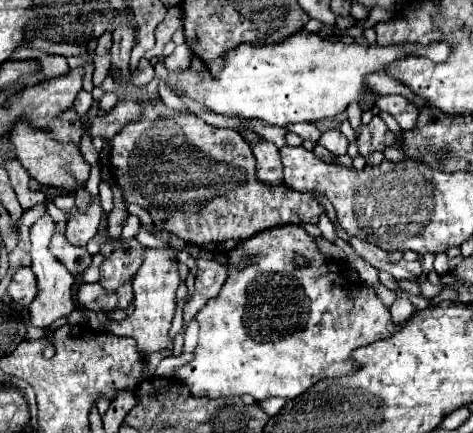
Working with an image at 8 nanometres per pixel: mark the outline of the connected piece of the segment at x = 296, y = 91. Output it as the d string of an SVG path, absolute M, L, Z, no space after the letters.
M306 30L296 32L278 44L240 44L224 52L220 76L214 76L206 66L196 70L192 66L184 70L168 70L166 84L172 92L180 90L188 100L204 104L208 110L222 116L258 118L272 126L286 126L290 122L314 122L322 118L334 118L346 110L354 100L368 110L374 102L372 94L360 98L364 76L374 70L384 70L388 62L402 58L404 54L418 54L434 62L448 58L448 44L434 42L430 46L370 46L370 44L342 44L328 42Z

